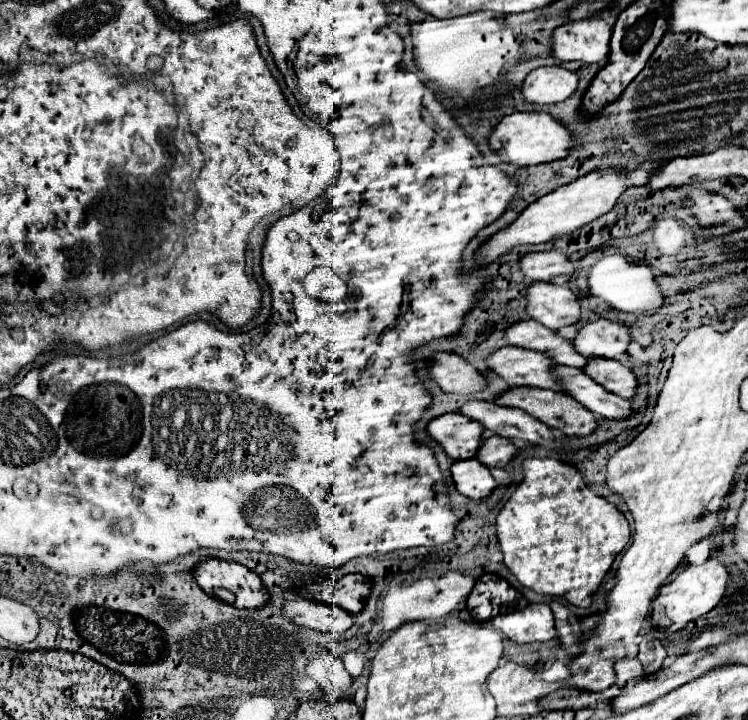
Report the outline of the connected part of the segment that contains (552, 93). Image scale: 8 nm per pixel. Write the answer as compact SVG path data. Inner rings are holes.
M540 67L534 69L522 87L526 101L536 105L550 105L568 99L578 89L578 75L564 67Z

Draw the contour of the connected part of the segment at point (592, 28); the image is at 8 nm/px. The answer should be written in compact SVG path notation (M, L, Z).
M578 19L558 27L552 35L558 61L600 63L610 55L612 27L604 19Z

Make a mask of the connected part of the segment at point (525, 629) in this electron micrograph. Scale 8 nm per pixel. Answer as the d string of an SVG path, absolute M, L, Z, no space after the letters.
M546 603L498 615L492 619L492 625L514 643L544 643L556 637L554 615Z

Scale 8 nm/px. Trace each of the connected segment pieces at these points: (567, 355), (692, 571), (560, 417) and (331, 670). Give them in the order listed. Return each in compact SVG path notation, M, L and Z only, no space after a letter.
M534 319L514 323L512 327L508 327L504 331L504 335L506 335L508 345L540 351L540 353L552 357L552 361L558 365L570 365L570 367L582 369L588 363L588 359L584 355L580 355L568 339L556 335L556 331L544 327L542 323L538 323Z
M710 557L702 565L686 567L676 575L676 579L662 585L658 597L652 601L652 627L662 629L666 633L684 629L690 621L696 621L698 617L706 615L718 605L718 601L726 591L726 583L728 583L728 571L716 557Z
M516 387L516 389L500 395L496 399L496 403L504 405L504 407L518 407L518 409L526 411L528 415L540 419L548 427L564 431L568 437L588 437L598 429L598 417L592 411L582 407L576 399L572 399L564 393L558 393L558 391L538 389L538 387Z
M318 655L308 663L306 673L322 687L330 703L336 703L348 697L348 689L352 687L352 677L344 669L344 663L340 657Z

